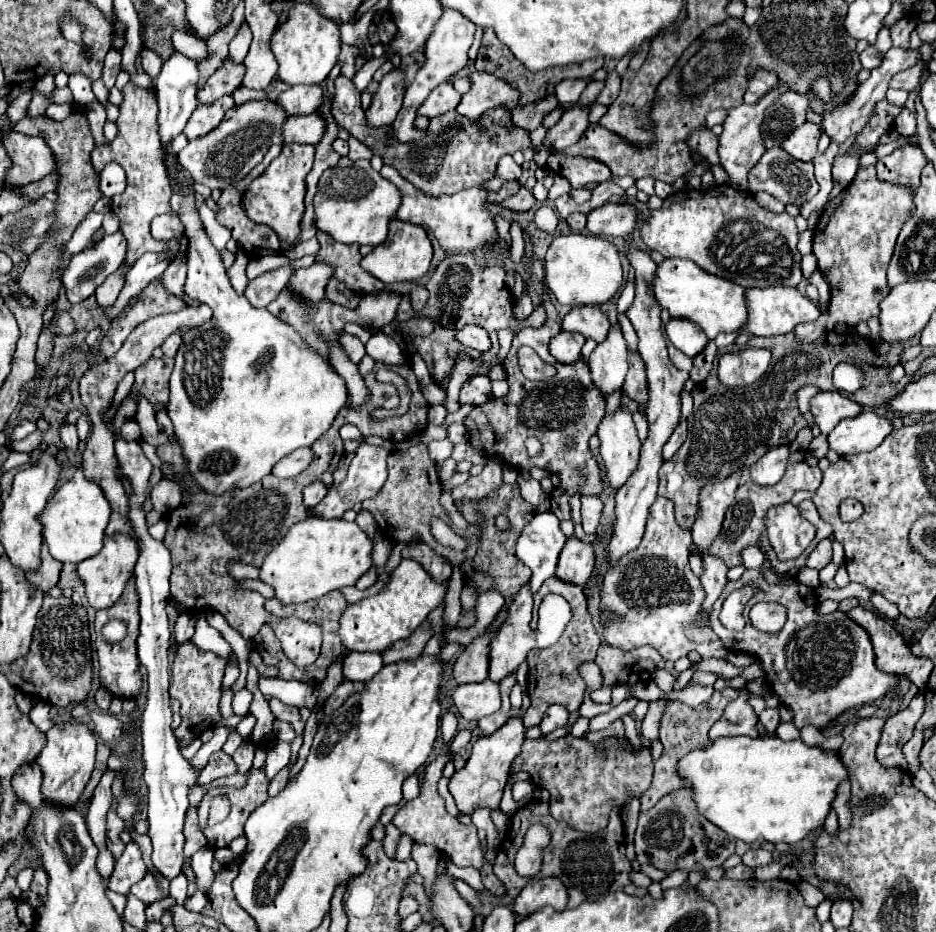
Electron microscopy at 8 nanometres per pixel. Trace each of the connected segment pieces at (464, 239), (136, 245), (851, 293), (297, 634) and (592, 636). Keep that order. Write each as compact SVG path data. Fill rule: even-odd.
M383 165L379 173L387 181L391 181L401 193L401 205L399 205L397 219L403 219L407 223L415 223L415 225L421 225L421 227L429 229L447 253L471 253L479 245L487 245L487 243L493 245L493 253L497 253L497 255L503 255L503 253L509 251L509 247L495 233L495 221L493 221L491 213L485 209L487 191L483 191L483 189L465 189L465 191L459 191L459 193L453 193L453 195L427 197L425 193L421 193L419 189L409 185L397 173L397 169L391 169L391 167Z
M133 83L123 87L123 103L119 105L119 119L117 119L117 137L107 145L95 147L91 151L93 169L99 173L107 163L117 161L127 173L127 189L123 195L115 195L111 205L115 215L119 217L119 231L127 239L127 257L123 261L125 271L143 255L143 253L169 253L167 241L157 241L151 237L151 221L157 215L173 213L169 205L171 185L167 177L167 167L163 165L163 147L159 145L159 123L157 123L157 101L151 93L141 91Z
M873 165L859 167L855 179L827 203L821 227L823 235L819 235L819 223L815 227L813 253L821 273L831 285L831 303L827 317L795 327L795 333L801 339L811 341L819 337L819 333L831 331L837 323L855 327L859 321L879 315L879 303L889 293L887 265L891 261L901 225L911 217L913 209L913 193L899 185L879 181Z
M401 367L397 371L401 377L407 379L409 389L413 391L409 411L401 417L377 421L371 417L371 411L375 409L373 405L367 405L361 409L345 407L335 417L331 429L319 441L315 441L315 445L311 445L313 461L311 461L309 469L299 473L293 479L277 479L273 475L267 475L261 483L255 483L247 489L233 489L231 493L223 493L221 497L215 497L211 493L203 493L193 482L183 477L187 461L183 461L183 453L177 443L167 441L157 447L157 455L165 463L171 465L171 469L163 469L163 477L172 481L175 477L179 477L177 484L183 495L181 505L175 511L167 513L167 535L163 539L163 543L167 545L169 553L171 553L171 595L177 599L177 603L181 603L189 611L197 611L197 609L219 611L227 619L227 623L233 629L237 629L247 641L251 641L255 637L255 633L261 629L261 625L269 623L273 627L275 635L279 637L285 655L299 667L311 665L319 657L319 647L321 647L321 639L323 639L319 625L307 623L307 621L301 621L295 617L287 617L287 619L271 617L263 607L265 597L261 593L233 589L235 579L227 571L227 561L239 559L243 563L261 567L263 557L283 539L283 533L287 533L291 529L291 525L313 515L313 511L303 505L301 491L305 485L309 485L313 481L321 481L327 487L333 485L333 471L337 469L339 459L345 451L343 441L339 437L339 427L343 423L351 423L351 425L359 427L359 431L363 435L377 435L377 437L391 441L391 443L399 443L399 441L407 439L407 435L419 433L427 427L429 403L425 401L423 393L419 389L413 369Z
M549 577L541 589L535 593L533 597L533 621L531 621L531 627L535 629L537 627L537 609L543 601L543 597L547 593L555 593L555 595L561 595L569 601L571 605L571 611L573 611L573 617L571 621L567 623L561 639L551 647L551 649L545 649L545 651L537 651L533 649L529 655L527 655L527 665L529 665L529 685L527 685L527 693L531 697L531 707L527 709L525 717L523 717L523 725L525 727L533 727L533 725L539 725L541 719L543 719L543 713L547 711L547 707L551 707L553 703L559 703L559 705L567 705L567 709L573 713L579 709L579 705L583 703L583 695L585 695L585 681L579 677L579 663L585 663L585 661L593 661L595 655L597 655L597 649L601 645L601 639L599 635L595 633L595 627L591 623L591 615L587 611L587 601L585 601L585 595L581 591L581 587L577 585L571 585L571 583L563 583L561 579L557 577ZM571 635L579 635L579 645L571 645Z

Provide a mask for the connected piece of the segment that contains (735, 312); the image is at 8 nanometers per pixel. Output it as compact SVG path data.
M669 257L657 265L651 291L655 301L669 311L673 319L687 319L699 325L709 339L715 339L719 333L731 333L745 325L747 307L745 307L745 289L733 281L709 275L687 259Z

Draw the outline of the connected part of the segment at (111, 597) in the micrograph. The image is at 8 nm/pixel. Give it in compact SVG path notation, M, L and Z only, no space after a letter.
M113 535L113 537L105 537L105 545L99 551L99 555L89 557L87 561L81 561L77 565L77 573L85 583L85 595L87 601L93 609L109 609L111 605L115 605L115 601L121 597L125 583L129 581L133 569L135 569L135 557L137 557L137 545L135 541L131 541L131 537L127 535Z

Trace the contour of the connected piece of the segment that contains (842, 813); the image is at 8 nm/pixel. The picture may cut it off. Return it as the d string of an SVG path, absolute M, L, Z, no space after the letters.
M843 781L843 785L839 785L839 793L835 795L832 804L838 817L839 829L846 829L851 824L850 788L850 782Z

